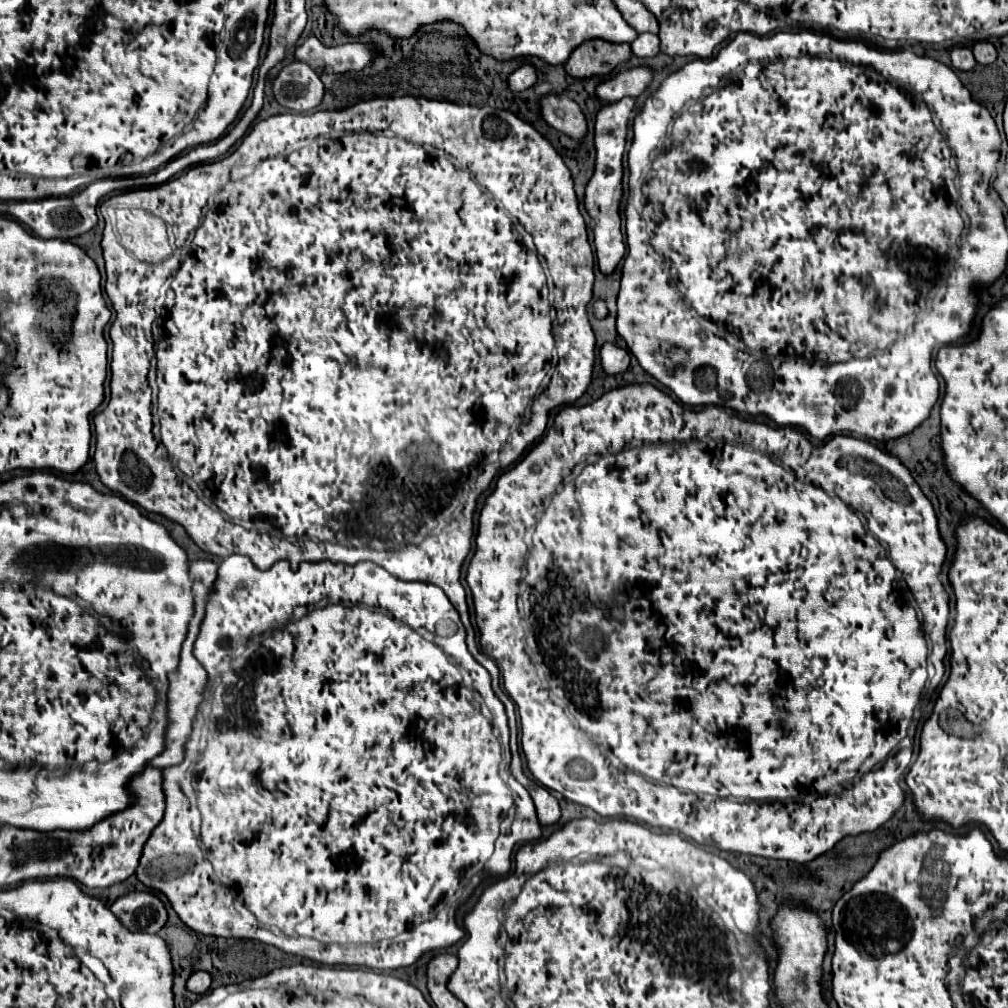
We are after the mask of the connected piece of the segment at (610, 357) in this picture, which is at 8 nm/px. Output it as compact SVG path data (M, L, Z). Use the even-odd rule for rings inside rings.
M605 343L601 347L601 363L605 373L615 375L615 373L623 373L629 367L629 353L617 345Z

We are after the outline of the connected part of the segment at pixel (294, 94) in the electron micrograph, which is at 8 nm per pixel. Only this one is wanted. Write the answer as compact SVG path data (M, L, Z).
M295 61L277 75L273 83L275 99L297 113L305 113L315 109L325 95L325 85L313 67L303 61Z

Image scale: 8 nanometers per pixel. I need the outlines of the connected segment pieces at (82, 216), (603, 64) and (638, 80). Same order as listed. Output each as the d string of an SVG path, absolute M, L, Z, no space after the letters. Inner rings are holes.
M97 183L83 189L81 193L75 193L71 197L51 197L45 201L23 201L33 203L33 231L35 235L43 239L73 239L87 231L91 231L97 225L97 203L101 195L97 191Z
M583 41L579 49L571 53L565 69L573 77L609 75L619 63L629 61L631 45L615 45L609 41Z
M633 67L623 69L617 75L605 79L597 87L597 97L605 103L619 101L623 97L639 97L653 81L653 69L651 67Z

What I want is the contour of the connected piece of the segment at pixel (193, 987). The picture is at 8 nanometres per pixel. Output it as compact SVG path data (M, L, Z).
M195 971L195 973L189 977L189 981L187 981L187 989L189 989L191 993L199 993L199 995L207 993L209 985L211 985L211 975L209 975L207 971Z

